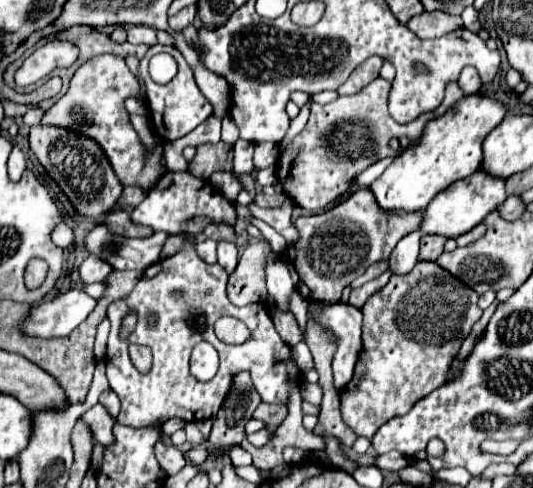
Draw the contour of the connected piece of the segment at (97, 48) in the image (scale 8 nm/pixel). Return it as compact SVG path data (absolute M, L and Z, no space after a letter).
M74 25L70 27L68 31L64 31L64 37L72 43L76 43L76 47L80 49L80 57L76 59L74 63L74 71L84 63L88 61L90 57L96 57L96 55L104 55L104 53L110 53L110 55L118 55L118 57L128 57L128 55L134 55L138 59L142 59L148 51L146 45L132 45L132 43L114 43L110 37L106 37L108 33L102 33L102 31L96 31L92 27L86 27L86 25Z

